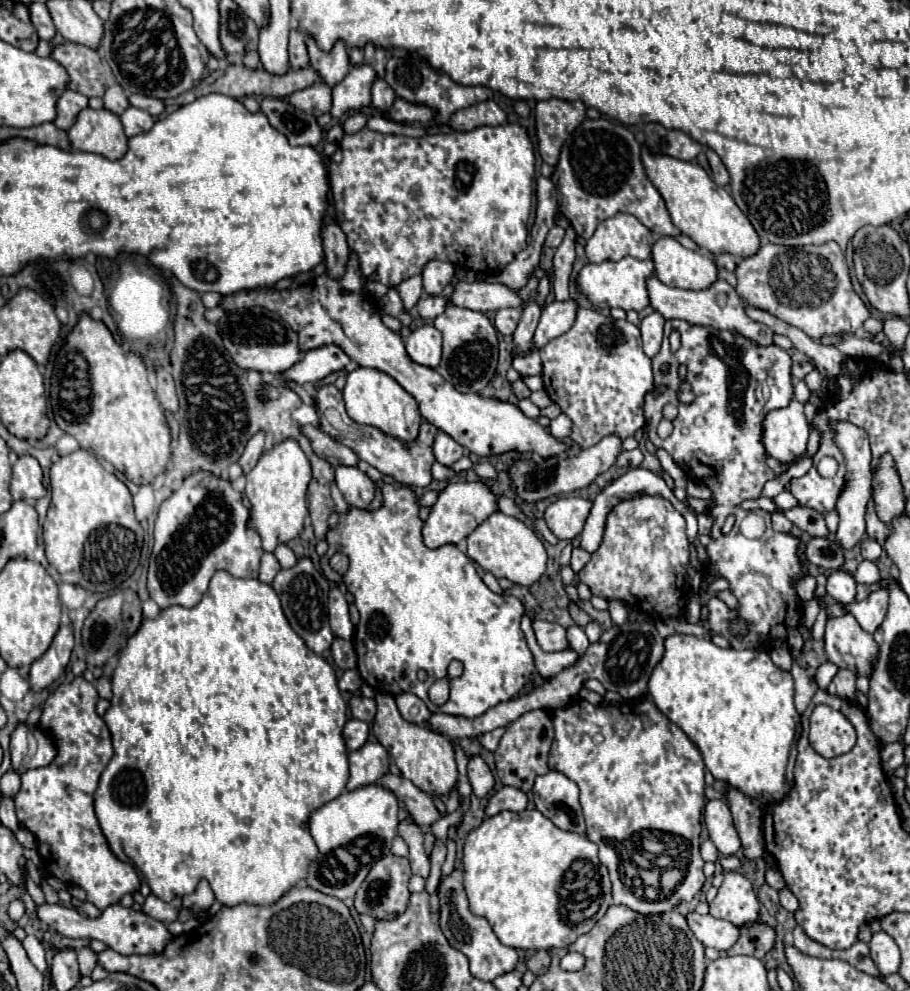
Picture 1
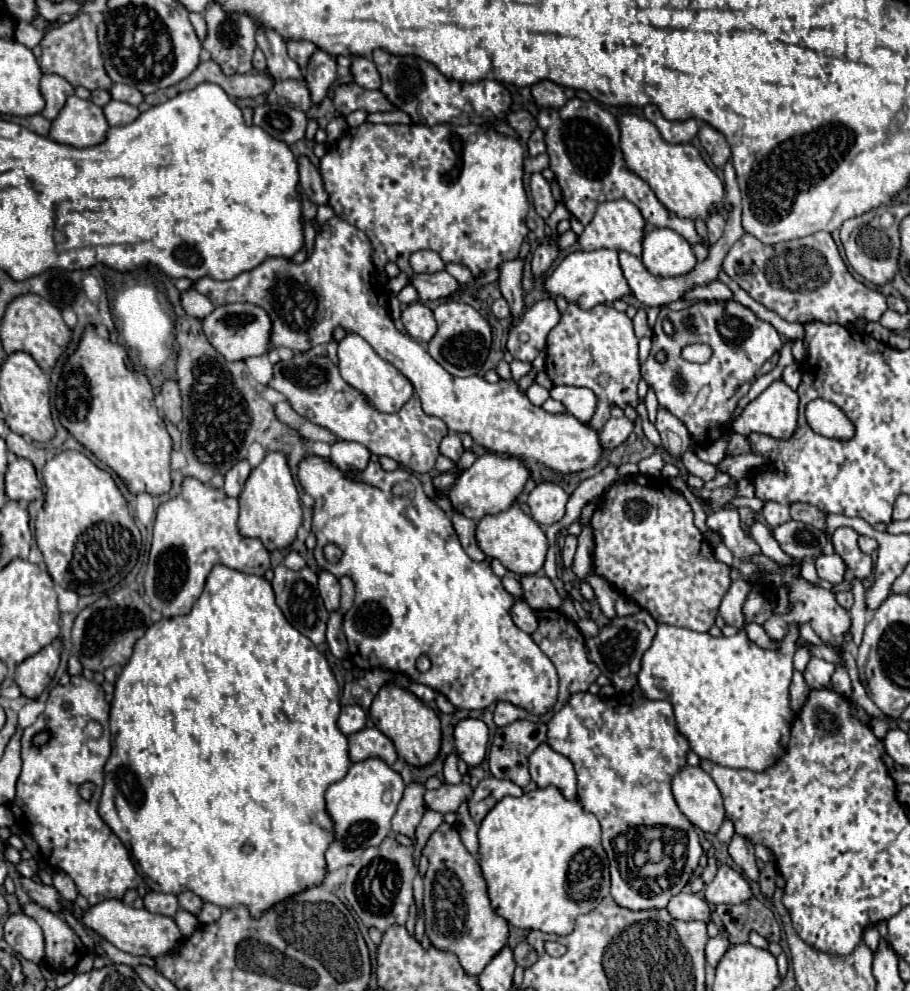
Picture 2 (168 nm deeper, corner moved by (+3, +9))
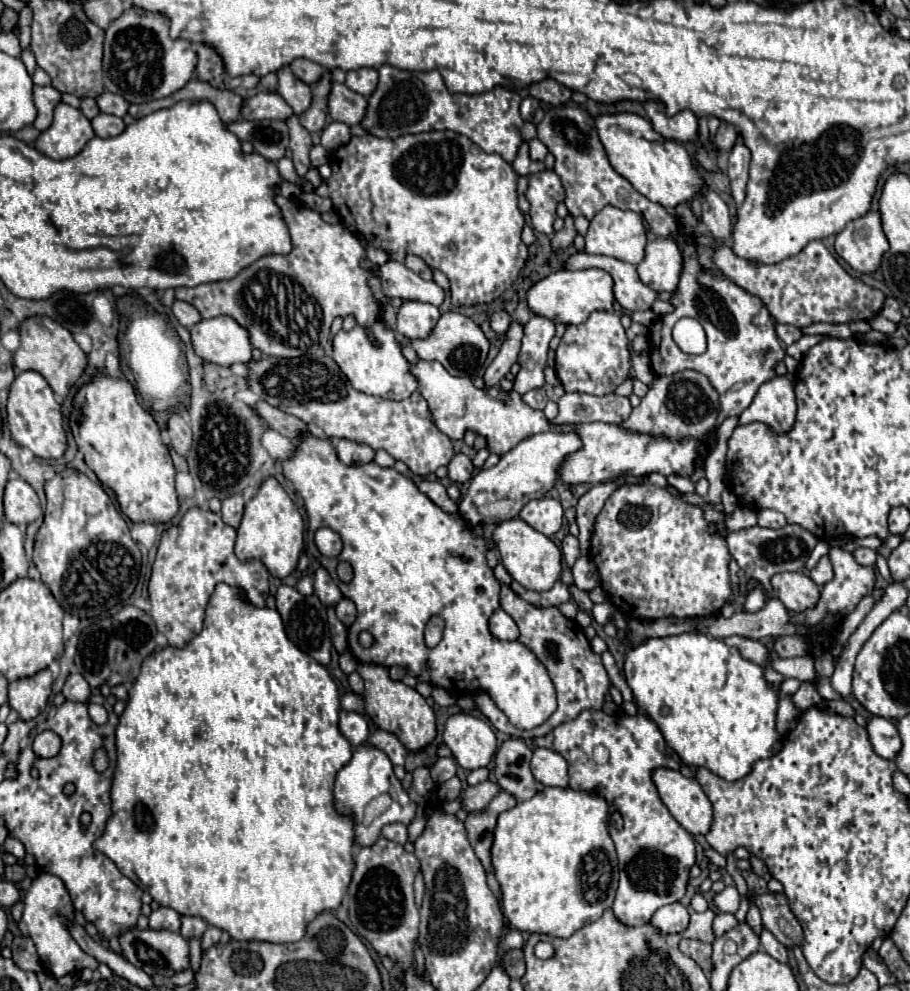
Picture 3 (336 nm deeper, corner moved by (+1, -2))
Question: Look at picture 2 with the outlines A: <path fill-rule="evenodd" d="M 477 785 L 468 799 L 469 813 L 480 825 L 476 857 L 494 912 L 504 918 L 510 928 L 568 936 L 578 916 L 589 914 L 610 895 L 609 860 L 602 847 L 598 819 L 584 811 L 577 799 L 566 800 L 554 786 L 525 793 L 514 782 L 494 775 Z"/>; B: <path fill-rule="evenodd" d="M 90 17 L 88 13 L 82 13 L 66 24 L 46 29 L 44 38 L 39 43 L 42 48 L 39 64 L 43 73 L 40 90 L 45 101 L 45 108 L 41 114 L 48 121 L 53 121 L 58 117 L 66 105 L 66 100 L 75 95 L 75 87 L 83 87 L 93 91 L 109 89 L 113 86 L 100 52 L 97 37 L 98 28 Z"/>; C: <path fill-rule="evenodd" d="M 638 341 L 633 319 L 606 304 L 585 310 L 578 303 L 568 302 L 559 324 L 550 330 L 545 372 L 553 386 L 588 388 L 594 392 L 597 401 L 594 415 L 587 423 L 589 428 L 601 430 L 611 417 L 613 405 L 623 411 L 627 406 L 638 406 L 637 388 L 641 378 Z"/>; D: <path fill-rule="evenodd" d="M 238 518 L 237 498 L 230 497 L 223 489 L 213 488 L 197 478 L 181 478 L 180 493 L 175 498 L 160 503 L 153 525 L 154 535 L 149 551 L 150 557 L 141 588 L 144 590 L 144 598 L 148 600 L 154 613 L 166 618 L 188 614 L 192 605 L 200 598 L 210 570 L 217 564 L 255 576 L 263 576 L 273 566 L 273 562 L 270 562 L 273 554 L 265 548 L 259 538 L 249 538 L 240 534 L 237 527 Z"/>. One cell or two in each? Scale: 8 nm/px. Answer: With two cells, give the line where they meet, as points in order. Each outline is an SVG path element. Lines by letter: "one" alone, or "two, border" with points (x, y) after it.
A: two, border (524, 794), (518, 796), (505, 795), (485, 814), (479, 824)
B: two, border (43, 74), (57, 74), (74, 87)
C: one
D: one

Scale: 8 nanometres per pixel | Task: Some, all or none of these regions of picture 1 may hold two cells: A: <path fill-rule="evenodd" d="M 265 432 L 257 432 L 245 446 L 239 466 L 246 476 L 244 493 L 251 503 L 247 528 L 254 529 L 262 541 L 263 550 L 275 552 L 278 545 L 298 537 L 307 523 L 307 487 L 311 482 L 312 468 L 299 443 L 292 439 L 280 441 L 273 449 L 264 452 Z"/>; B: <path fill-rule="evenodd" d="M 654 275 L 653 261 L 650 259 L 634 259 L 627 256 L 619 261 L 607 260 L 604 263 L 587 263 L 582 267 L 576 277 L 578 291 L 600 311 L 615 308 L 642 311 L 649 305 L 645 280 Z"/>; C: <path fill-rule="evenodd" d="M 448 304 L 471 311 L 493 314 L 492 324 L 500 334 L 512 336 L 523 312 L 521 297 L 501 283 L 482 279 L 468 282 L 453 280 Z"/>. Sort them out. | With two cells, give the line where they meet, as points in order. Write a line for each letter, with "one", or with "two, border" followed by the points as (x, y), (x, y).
A: two, border (264, 452), (255, 464), (246, 476)
B: one
C: two, border (522, 305), (499, 308), (492, 313)

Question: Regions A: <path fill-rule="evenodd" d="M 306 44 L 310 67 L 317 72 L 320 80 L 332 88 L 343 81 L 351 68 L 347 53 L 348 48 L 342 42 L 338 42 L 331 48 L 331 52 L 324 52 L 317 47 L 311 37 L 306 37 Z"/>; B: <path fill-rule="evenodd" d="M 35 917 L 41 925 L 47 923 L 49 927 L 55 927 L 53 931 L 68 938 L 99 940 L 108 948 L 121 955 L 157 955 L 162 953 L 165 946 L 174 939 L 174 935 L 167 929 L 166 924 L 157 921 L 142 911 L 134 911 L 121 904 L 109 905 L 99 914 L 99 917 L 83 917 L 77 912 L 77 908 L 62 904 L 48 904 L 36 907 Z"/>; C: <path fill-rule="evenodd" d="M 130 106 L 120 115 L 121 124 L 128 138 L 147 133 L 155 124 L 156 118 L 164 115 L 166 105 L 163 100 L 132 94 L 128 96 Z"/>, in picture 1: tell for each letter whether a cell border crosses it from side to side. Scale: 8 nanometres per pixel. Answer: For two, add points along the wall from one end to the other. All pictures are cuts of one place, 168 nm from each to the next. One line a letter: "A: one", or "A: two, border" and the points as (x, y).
A: one
B: one
C: two, border (130, 106), (146, 110), (155, 118)

